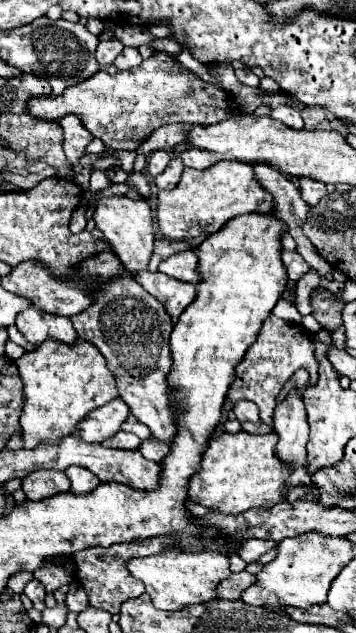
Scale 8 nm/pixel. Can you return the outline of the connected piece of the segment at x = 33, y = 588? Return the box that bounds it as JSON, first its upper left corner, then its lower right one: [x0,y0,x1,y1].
[24,579,46,611]

